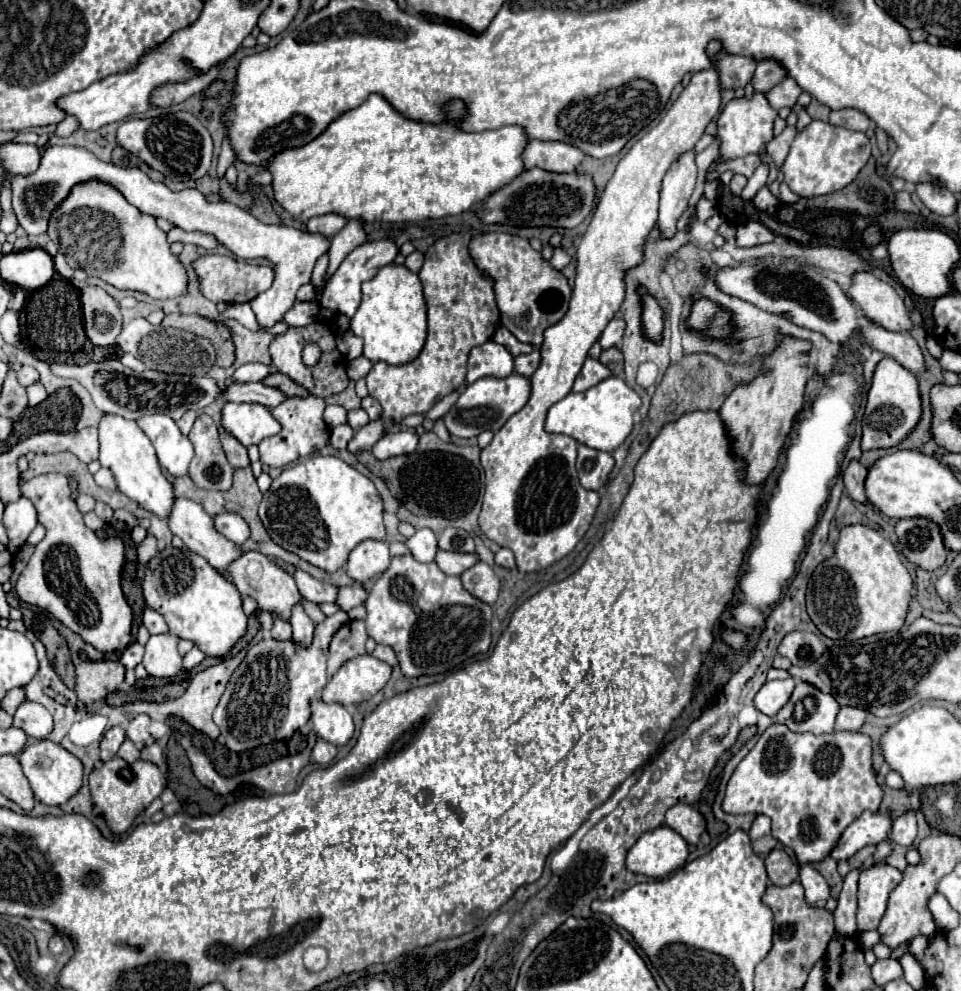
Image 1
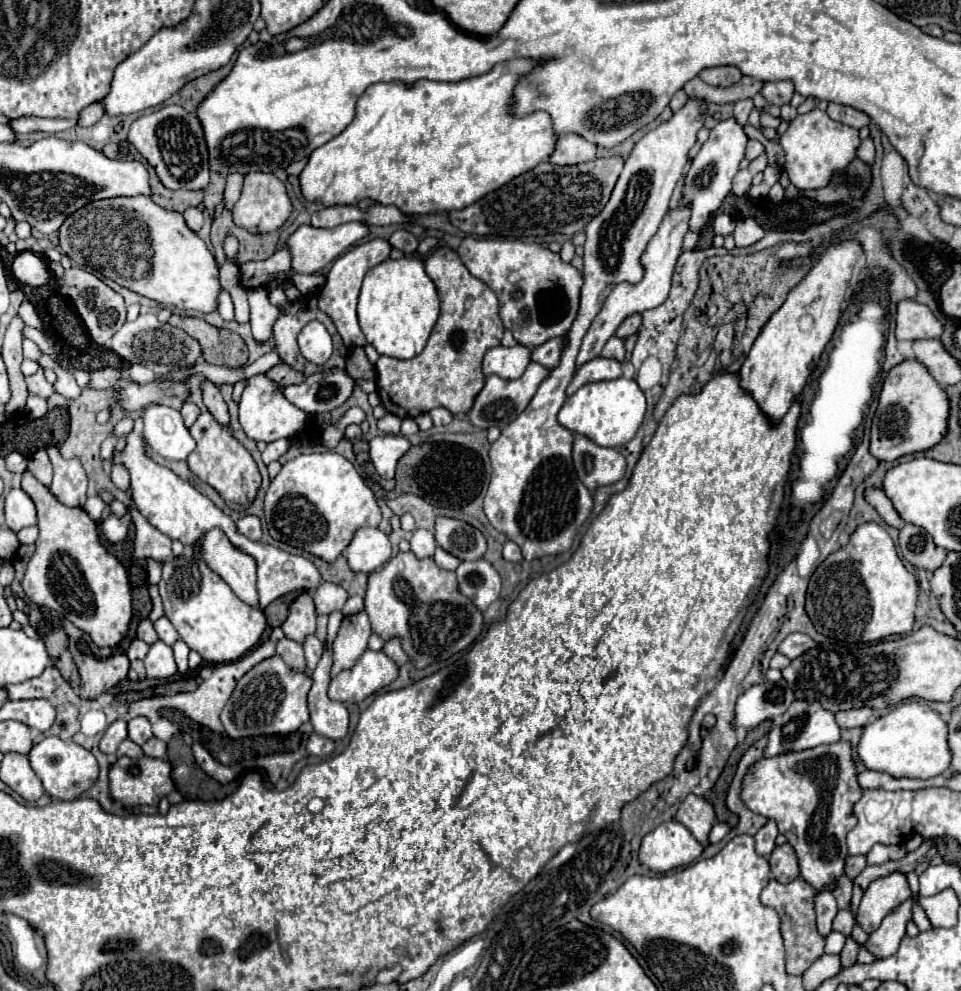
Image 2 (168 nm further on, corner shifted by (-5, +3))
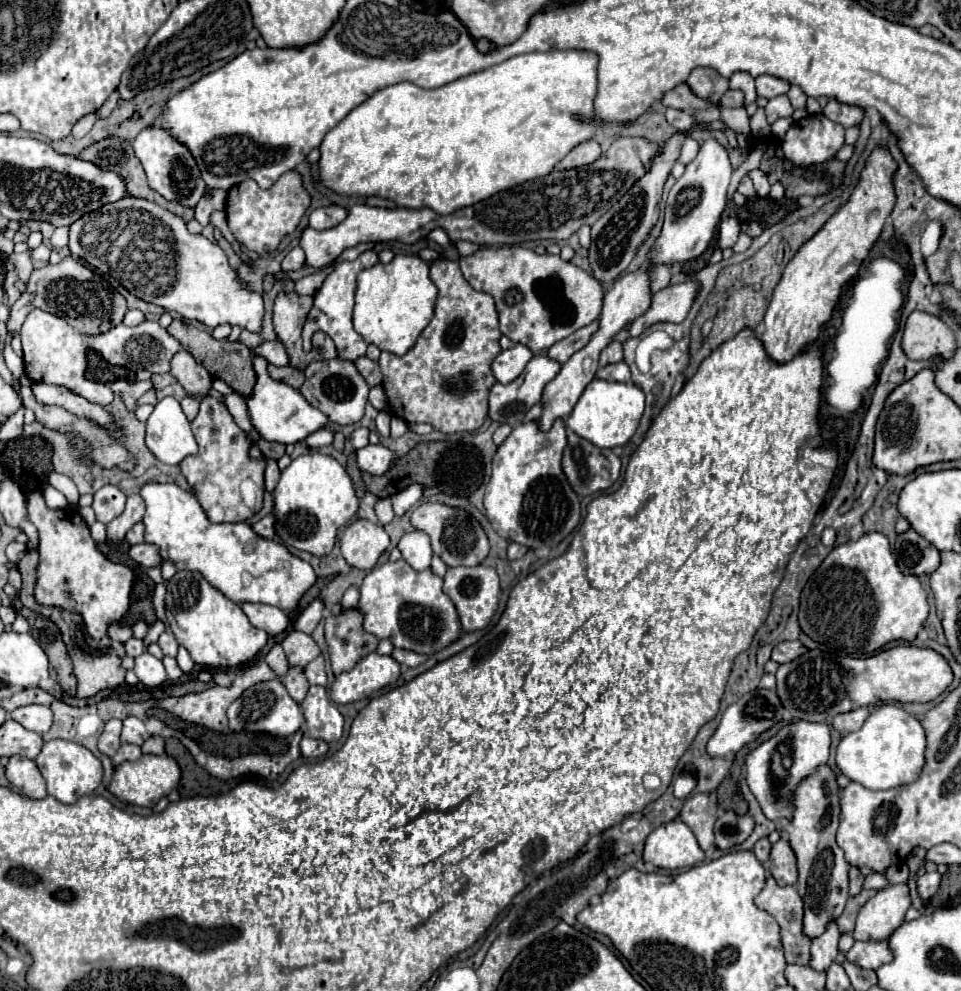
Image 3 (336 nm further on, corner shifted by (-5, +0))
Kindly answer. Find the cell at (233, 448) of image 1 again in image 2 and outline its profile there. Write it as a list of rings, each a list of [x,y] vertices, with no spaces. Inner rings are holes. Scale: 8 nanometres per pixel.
[[[205,382],[205,386],[203,386],[203,402],[209,408],[209,412],[213,414],[213,418],[223,428],[229,430],[229,408],[227,408],[227,404],[225,404],[219,388],[213,382]]]

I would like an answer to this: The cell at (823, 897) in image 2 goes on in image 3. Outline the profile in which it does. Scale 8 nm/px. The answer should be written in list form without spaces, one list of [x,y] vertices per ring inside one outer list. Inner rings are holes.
[[[829,923],[825,935],[821,935],[821,939],[813,939],[811,943],[811,959],[809,959],[809,967],[815,969],[815,971],[827,971],[831,961],[837,957],[839,949],[837,949],[837,943],[839,943],[839,929],[837,929],[837,923]]]

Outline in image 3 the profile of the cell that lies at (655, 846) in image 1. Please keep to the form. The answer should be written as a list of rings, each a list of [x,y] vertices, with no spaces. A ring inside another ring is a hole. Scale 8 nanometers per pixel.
[[[673,819],[651,831],[643,859],[661,869],[685,869],[701,863],[705,853],[693,831],[681,819]]]

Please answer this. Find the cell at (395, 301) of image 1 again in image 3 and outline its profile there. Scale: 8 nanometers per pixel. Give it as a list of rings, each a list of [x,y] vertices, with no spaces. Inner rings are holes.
[[[395,255],[391,263],[377,263],[357,275],[353,325],[367,343],[375,343],[379,349],[395,355],[405,355],[433,319],[435,301],[437,287],[429,279],[429,265],[419,255]]]

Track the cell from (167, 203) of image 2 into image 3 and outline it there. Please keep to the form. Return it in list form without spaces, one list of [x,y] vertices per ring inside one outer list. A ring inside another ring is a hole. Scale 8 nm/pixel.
[[[107,137],[103,141],[97,141],[95,145],[89,145],[81,151],[79,155],[83,161],[91,161],[97,167],[101,167],[103,171],[113,171],[117,175],[123,177],[125,181],[125,189],[131,197],[141,197],[147,201],[155,201],[161,207],[165,207],[167,211],[183,217],[185,223],[189,223],[193,219],[193,209],[187,209],[179,203],[173,201],[165,201],[161,195],[157,195],[151,187],[149,187],[143,167],[139,163],[139,159],[135,157],[131,143],[119,137]]]

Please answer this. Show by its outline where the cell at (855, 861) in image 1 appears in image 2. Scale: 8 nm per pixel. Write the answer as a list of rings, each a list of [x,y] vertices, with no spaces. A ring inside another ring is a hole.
[[[847,856],[847,860],[845,860],[845,874],[849,878],[855,878],[865,866],[867,866],[867,856]]]

